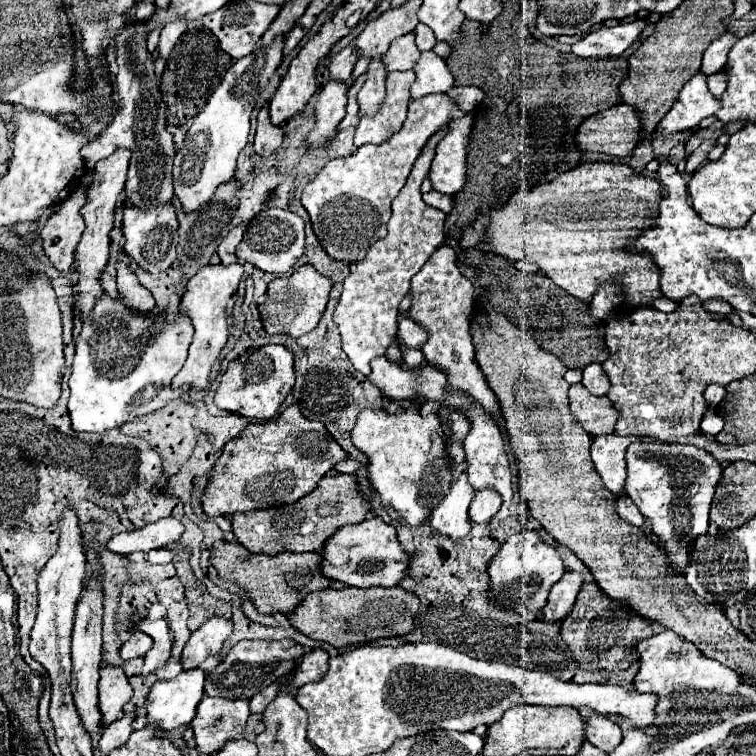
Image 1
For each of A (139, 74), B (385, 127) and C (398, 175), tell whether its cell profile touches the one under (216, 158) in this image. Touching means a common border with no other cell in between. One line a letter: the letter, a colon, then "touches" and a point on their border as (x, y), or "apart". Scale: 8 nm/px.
A: touches (171, 174)
B: apart
C: apart

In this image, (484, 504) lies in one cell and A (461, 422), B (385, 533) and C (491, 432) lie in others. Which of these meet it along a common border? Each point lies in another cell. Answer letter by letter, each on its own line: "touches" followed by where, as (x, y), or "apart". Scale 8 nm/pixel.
A: apart
B: apart
C: touches (496, 493)

